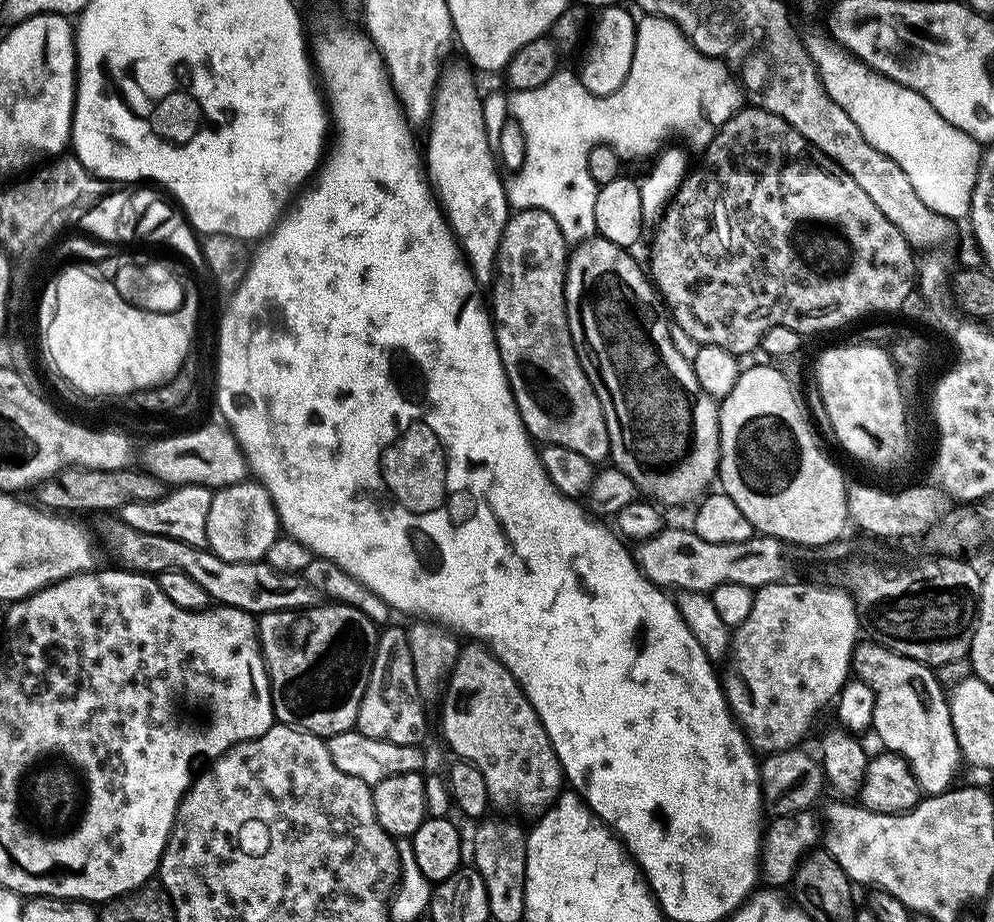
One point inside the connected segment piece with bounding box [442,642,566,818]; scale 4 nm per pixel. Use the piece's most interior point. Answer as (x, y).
(488, 720)

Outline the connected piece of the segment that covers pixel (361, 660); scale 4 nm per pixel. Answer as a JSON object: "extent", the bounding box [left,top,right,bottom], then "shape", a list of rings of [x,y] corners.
{"extent":[258,602,378,738],"shape":[[[320,602],[311,608],[263,613],[258,620],[258,635],[272,686],[272,714],[279,723],[302,732],[313,732],[321,738],[355,729],[358,706],[364,697],[376,653],[378,626],[374,621],[348,604]]]}

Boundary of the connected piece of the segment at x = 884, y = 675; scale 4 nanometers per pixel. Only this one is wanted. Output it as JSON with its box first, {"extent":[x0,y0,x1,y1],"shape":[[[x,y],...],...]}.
{"extent":[852,643,962,796],"shape":[[[857,643],[852,649],[852,667],[864,683],[870,685],[874,698],[871,731],[882,738],[885,749],[903,756],[918,778],[921,793],[937,796],[953,787],[956,767],[962,764],[945,685],[931,667],[909,656],[891,652],[883,643]]]}

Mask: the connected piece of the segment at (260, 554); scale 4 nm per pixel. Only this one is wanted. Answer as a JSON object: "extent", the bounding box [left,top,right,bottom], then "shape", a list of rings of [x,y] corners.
{"extent":[206,482,278,562],"shape":[[[258,482],[248,483],[229,484],[223,488],[215,489],[210,502],[210,514],[206,514],[207,547],[218,558],[222,558],[226,562],[263,561],[267,550],[278,537],[276,507],[272,504],[272,499],[268,497],[268,491]]]}

